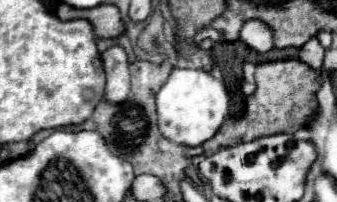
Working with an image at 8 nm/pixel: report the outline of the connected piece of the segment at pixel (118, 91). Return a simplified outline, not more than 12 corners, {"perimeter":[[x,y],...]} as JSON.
{"perimeter":[[120,45],[102,53],[104,99],[122,103],[130,91],[128,55]]}

